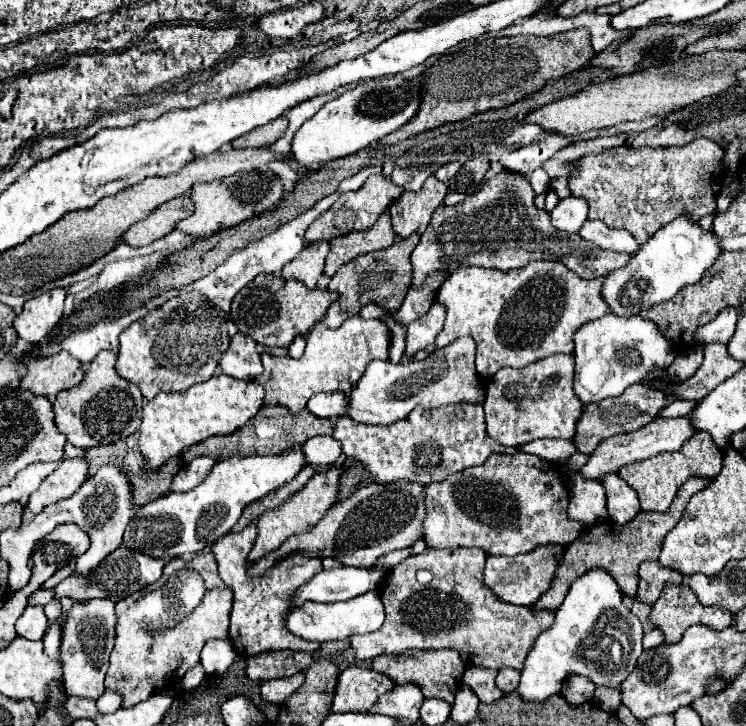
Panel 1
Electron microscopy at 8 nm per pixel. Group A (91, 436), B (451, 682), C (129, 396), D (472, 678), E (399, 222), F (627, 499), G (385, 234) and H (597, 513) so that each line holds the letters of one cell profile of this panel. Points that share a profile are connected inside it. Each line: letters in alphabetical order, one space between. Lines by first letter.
A C
B
D
E
F
G
H

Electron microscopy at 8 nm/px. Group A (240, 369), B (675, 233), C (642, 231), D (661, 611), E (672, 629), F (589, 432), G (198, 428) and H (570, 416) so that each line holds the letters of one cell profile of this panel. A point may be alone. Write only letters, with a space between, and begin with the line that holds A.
A
B
C
D E
F
G
H

